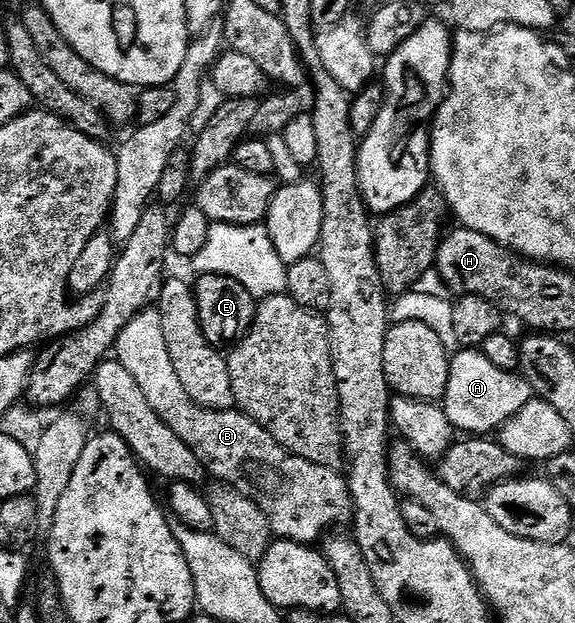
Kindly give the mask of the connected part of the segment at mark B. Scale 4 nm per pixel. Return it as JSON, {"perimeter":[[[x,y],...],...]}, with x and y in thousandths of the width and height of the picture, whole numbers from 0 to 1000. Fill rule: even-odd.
{"perimeter":[[[278,498],[243,499],[228,515],[228,522],[221,522],[214,535],[207,535],[200,576],[214,586],[214,592],[221,592],[221,599],[228,599],[228,605],[235,605],[242,624],[249,624],[256,644],[263,648],[263,657],[270,657],[270,663],[277,663],[277,669],[283,669],[283,676],[290,676],[290,682],[304,689],[310,701],[318,701],[318,708],[332,714],[339,734],[346,734],[358,758],[372,770],[393,775],[424,798],[433,798],[463,825],[473,857],[482,865],[504,865],[515,872],[544,875],[567,857],[569,849],[584,848],[579,846],[584,839],[609,838],[614,825],[614,799],[607,795],[602,764],[591,754],[548,746],[541,740],[527,740],[523,734],[513,734],[497,717],[487,717],[478,701],[464,695],[464,689],[457,689],[421,660],[410,657],[369,660],[358,653],[348,653],[344,647],[332,644],[332,637],[325,637],[325,624],[318,624],[318,612],[311,612],[311,599],[304,599],[294,555],[283,541]]]}

